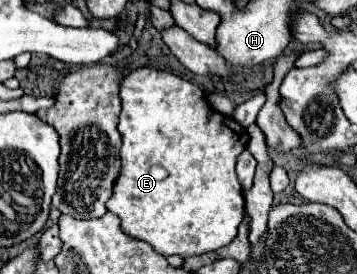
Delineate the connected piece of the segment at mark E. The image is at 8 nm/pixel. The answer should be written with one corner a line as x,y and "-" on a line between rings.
159,68
133,70
121,84
121,102
123,102
123,110
119,114
119,132
121,132
121,138
123,138
121,174
115,180
113,196
107,200
107,210
121,218
121,230
125,230
125,234
129,234
131,238
137,238
137,240
143,240
143,242
151,244
153,250
157,250
163,256
177,254
181,258
189,258
189,256
213,252
221,246
227,246
237,236
237,226
241,224
241,220
245,216
245,198
243,198
243,188
241,188
241,184
237,180
237,174
235,174
235,164
237,164
237,156
247,146
247,140
249,140
247,130
241,124
237,124
231,116
223,116
217,110
213,110
207,102
205,92
199,86
175,76
173,72
159,70

